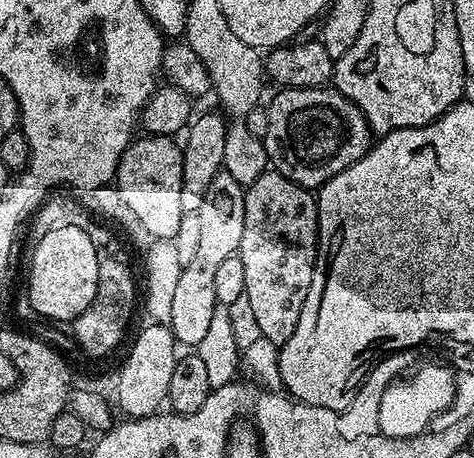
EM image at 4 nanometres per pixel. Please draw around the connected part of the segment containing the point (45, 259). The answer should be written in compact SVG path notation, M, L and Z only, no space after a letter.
M60 223L56 230L47 231L40 241L31 246L32 262L28 265L28 301L40 317L71 323L90 303L98 291L97 246L90 235L78 226Z

